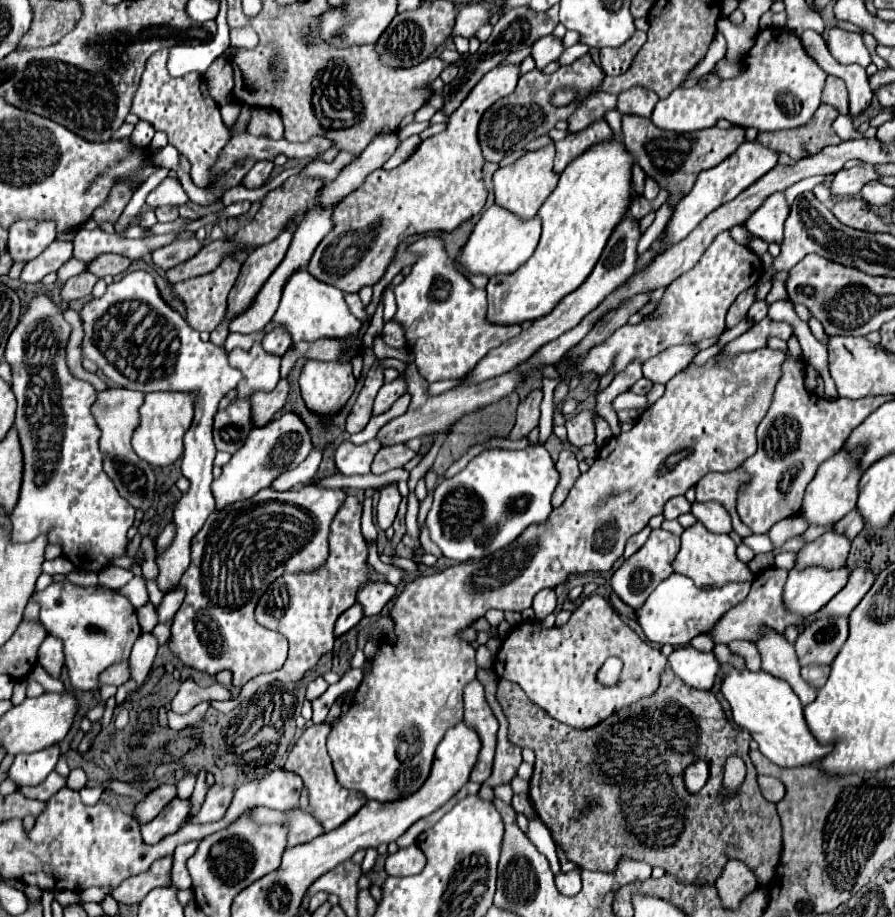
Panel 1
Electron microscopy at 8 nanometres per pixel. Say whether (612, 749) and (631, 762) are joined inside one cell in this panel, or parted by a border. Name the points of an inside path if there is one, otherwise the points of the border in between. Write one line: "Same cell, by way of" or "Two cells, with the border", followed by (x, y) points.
Same cell, by way of (622, 755)

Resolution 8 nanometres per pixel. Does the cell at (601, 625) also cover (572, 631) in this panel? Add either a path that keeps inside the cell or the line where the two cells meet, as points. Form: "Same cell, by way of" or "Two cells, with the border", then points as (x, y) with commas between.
Same cell, by way of (587, 629)

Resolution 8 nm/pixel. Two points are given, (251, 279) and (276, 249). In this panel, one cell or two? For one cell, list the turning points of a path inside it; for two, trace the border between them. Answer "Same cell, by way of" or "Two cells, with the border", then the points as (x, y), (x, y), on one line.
Same cell, by way of (278, 258)

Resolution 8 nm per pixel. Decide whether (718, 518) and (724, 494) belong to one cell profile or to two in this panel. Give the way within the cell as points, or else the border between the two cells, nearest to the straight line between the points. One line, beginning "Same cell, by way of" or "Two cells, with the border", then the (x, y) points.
Two cells, with the border (696, 501), (700, 503), (715, 501), (721, 504), (731, 515), (733, 531)

